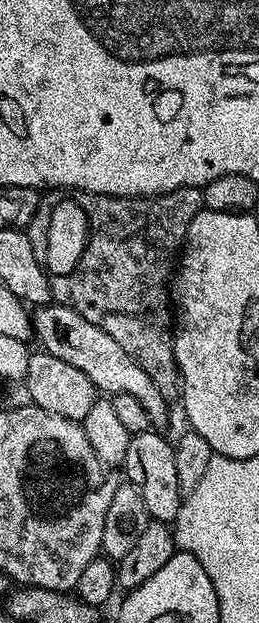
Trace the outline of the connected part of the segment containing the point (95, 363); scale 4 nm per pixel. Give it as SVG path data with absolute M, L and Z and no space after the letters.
M39 305L33 311L33 335L36 340L39 338L43 346L40 348L46 354L61 357L61 361L69 361L73 369L81 369L81 373L89 377L96 392L108 396L129 393L141 401L152 428L163 429L166 425L168 400L163 399L161 389L153 385L153 377L149 377L149 373L145 373L145 369L141 369L141 365L137 365L137 361L133 361L133 357L129 357L129 353L125 353L125 349L121 349L121 345L117 345L109 333L105 333L105 329L85 321L85 317L81 317L71 307Z

